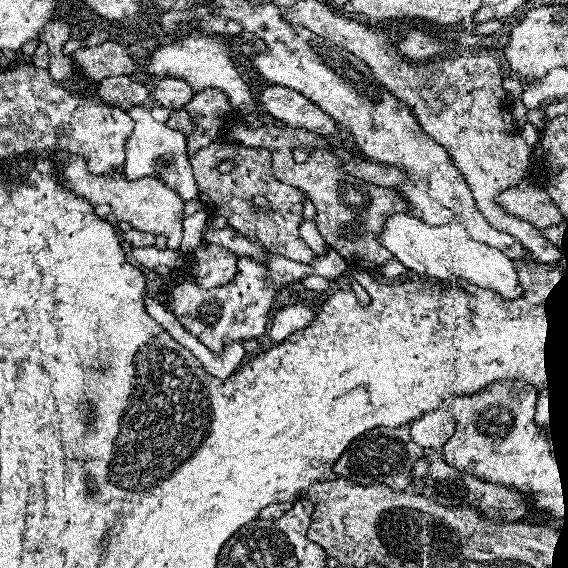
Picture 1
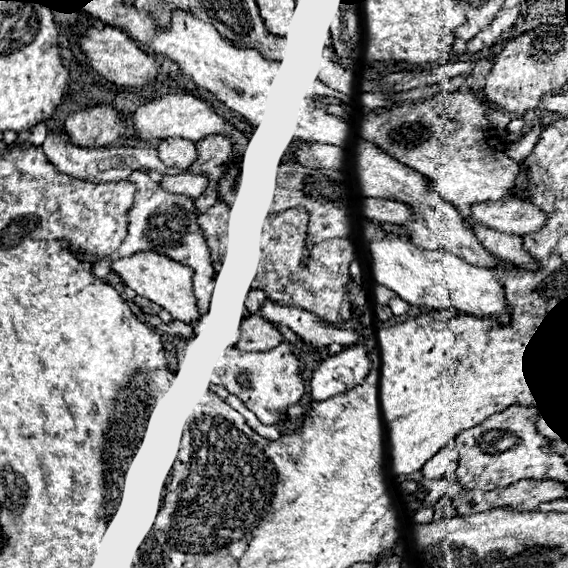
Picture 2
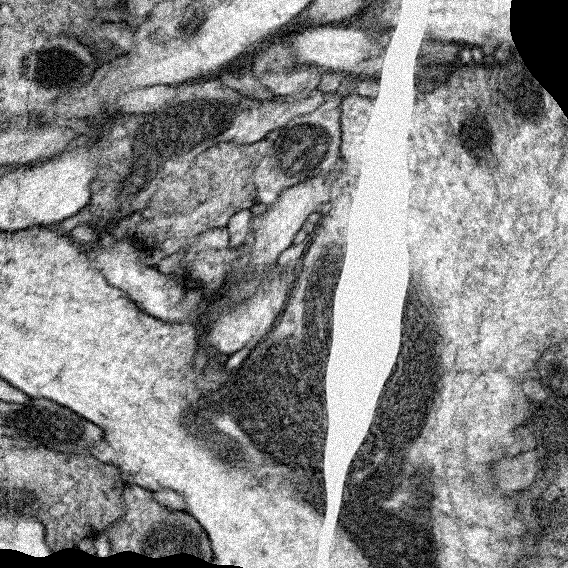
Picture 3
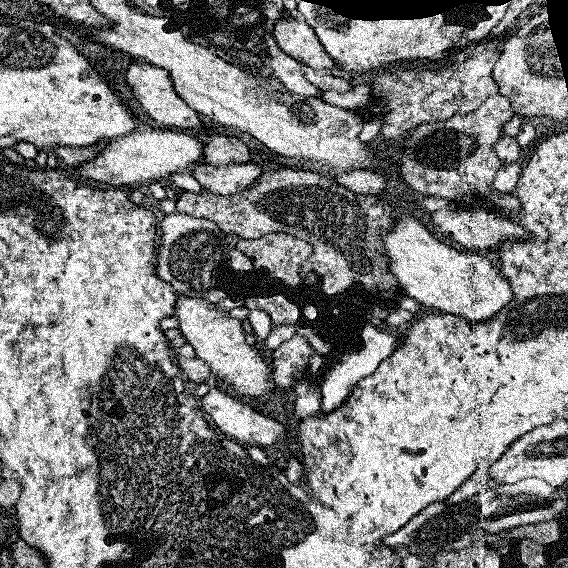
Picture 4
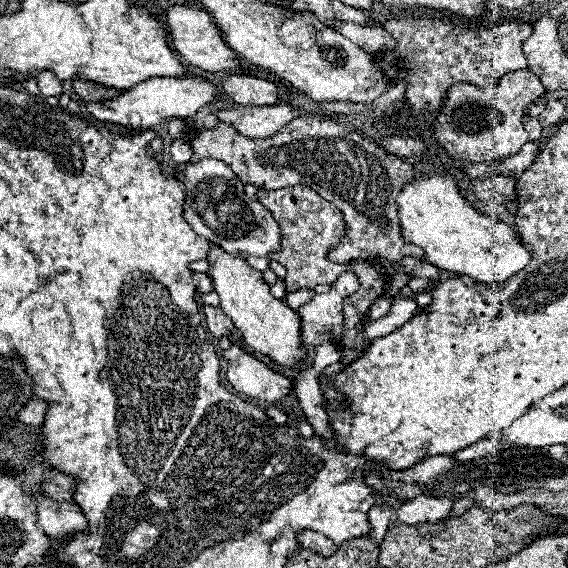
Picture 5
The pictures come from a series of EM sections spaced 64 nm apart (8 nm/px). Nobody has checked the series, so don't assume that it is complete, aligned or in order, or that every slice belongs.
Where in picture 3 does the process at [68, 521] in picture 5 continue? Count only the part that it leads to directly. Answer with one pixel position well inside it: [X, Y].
[510, 476]

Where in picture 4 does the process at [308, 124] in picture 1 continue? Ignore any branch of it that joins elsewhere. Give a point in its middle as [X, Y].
[361, 182]

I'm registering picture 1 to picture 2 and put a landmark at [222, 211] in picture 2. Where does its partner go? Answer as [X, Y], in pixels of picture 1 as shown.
[218, 152]

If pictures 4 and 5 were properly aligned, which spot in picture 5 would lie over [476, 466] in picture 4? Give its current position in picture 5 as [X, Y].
[489, 426]

